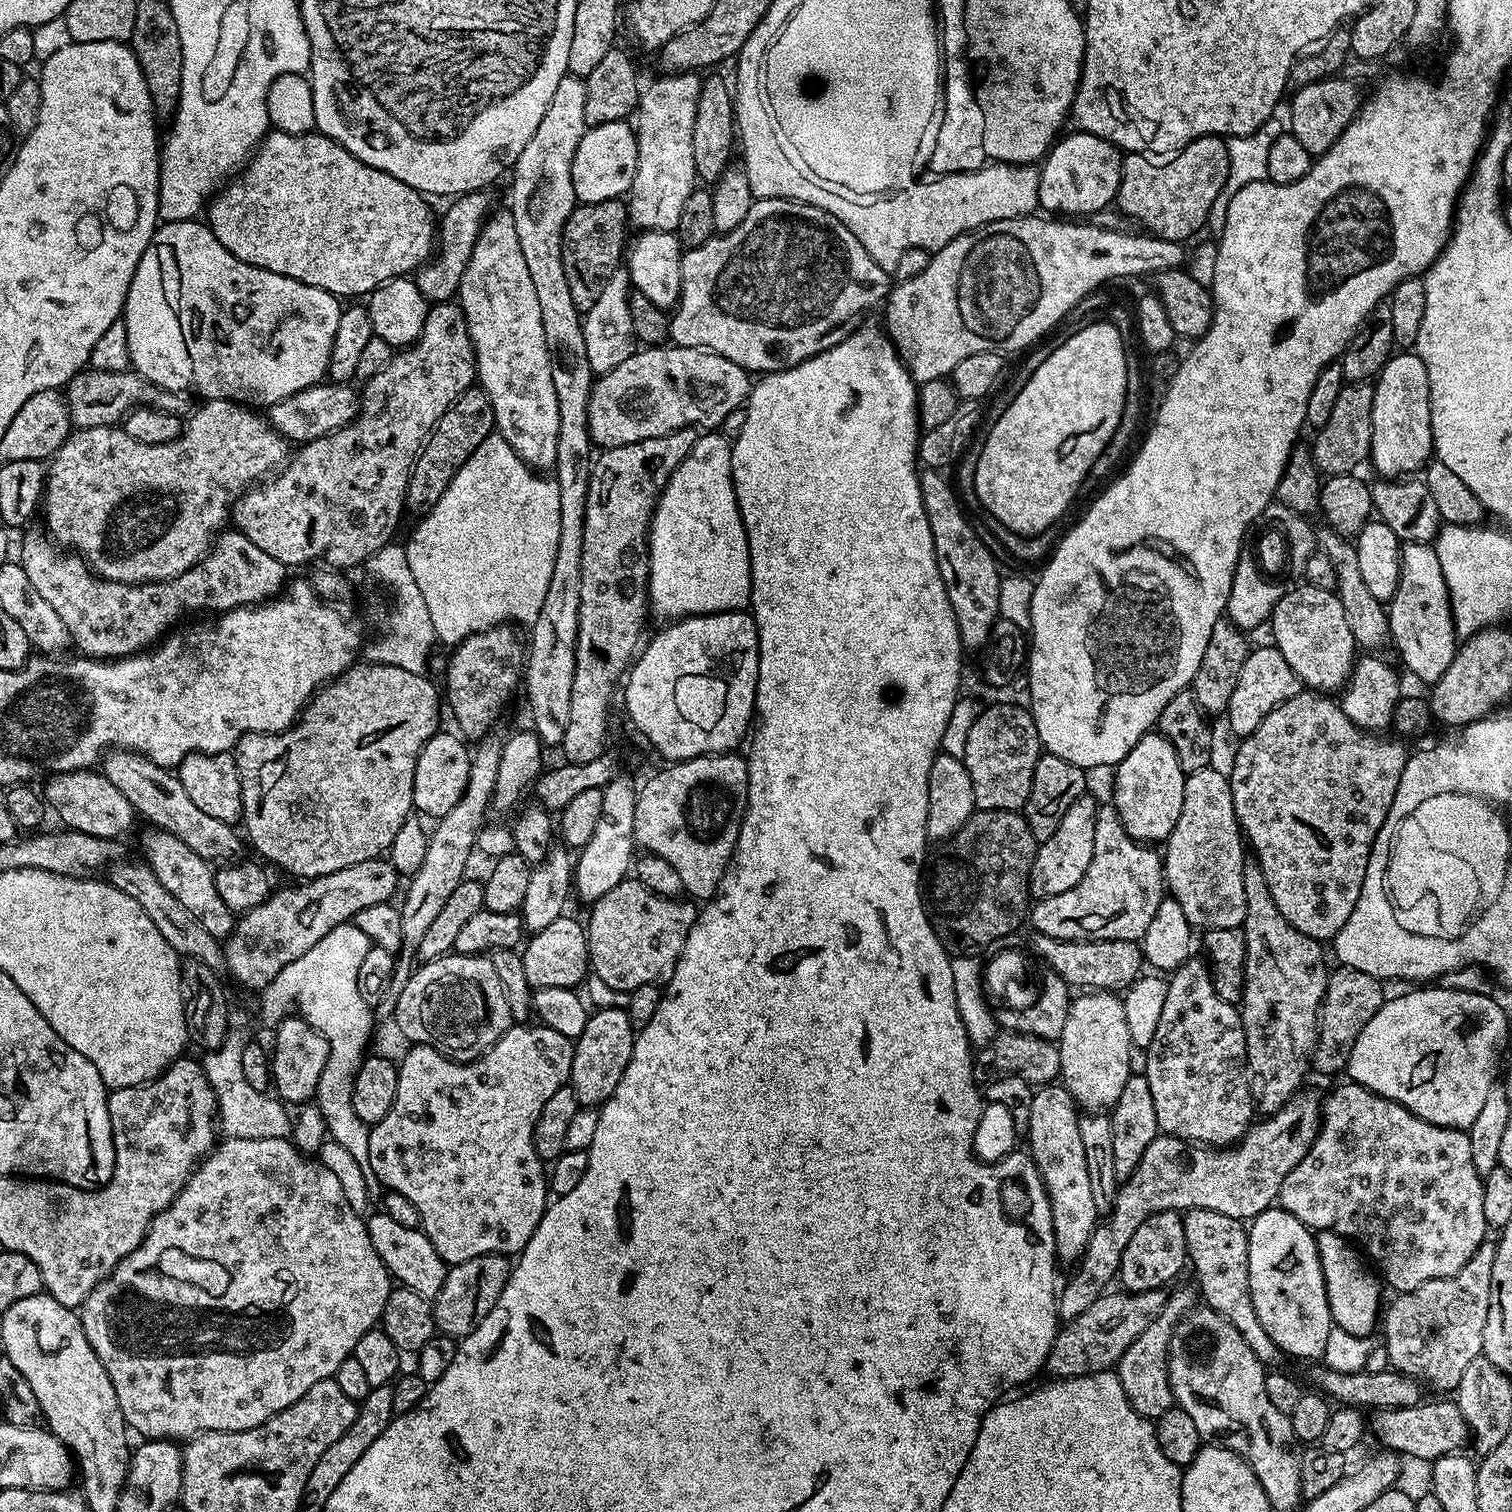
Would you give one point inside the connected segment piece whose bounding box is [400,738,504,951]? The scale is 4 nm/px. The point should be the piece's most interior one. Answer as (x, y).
(449, 847)

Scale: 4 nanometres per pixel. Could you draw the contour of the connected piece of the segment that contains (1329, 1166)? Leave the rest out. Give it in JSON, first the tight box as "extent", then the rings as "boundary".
{"extent":[1278,1083,1490,1293],"boundary":[[[1343,1083],[1329,1094],[1328,1101],[1326,1099],[1323,1101],[1320,1133],[1314,1138],[1314,1142],[1302,1158],[1302,1162],[1298,1162],[1298,1166],[1294,1166],[1294,1170],[1290,1170],[1290,1174],[1286,1174],[1286,1182],[1282,1182],[1282,1190],[1278,1197],[1279,1207],[1294,1218],[1298,1218],[1298,1222],[1302,1222],[1316,1232],[1333,1232],[1339,1236],[1345,1236],[1353,1245],[1359,1246],[1363,1255],[1371,1261],[1375,1271],[1382,1277],[1383,1283],[1387,1287],[1389,1284],[1390,1287],[1396,1288],[1392,1290],[1397,1293],[1414,1290],[1418,1286],[1422,1286],[1422,1282],[1460,1275],[1469,1267],[1468,1263],[1471,1260],[1473,1263],[1477,1259],[1480,1245],[1485,1243],[1487,1237],[1484,1235],[1489,1235],[1490,1232],[1486,1214],[1482,1214],[1484,1182],[1478,1174],[1478,1170],[1474,1170],[1474,1160],[1470,1158],[1470,1138],[1467,1131],[1431,1124],[1418,1118],[1401,1104],[1382,1098],[1370,1089],[1363,1088],[1361,1084]]]}

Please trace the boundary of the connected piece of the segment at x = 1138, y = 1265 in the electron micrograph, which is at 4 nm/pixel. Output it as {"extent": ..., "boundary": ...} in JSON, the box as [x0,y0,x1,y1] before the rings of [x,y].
{"extent":[1118,1212,1188,1292],"boundary":[[[1159,1212],[1138,1230],[1126,1242],[1126,1250],[1122,1250],[1118,1284],[1126,1292],[1145,1292],[1155,1288],[1164,1288],[1171,1285],[1176,1275],[1186,1268],[1188,1251],[1186,1250],[1186,1230],[1184,1229],[1184,1217],[1178,1212]]]}

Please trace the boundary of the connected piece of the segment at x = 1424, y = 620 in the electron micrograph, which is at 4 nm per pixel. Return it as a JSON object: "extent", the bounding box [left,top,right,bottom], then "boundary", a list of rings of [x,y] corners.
{"extent":[1387,543,1458,686],"boundary":[[[1405,543],[1400,549],[1400,581],[1398,590],[1387,605],[1388,625],[1392,631],[1391,643],[1396,644],[1396,652],[1400,660],[1421,680],[1425,686],[1431,686],[1446,674],[1450,662],[1456,657],[1458,637],[1456,623],[1452,621],[1452,603],[1448,600],[1446,578],[1442,574],[1442,562],[1438,562],[1438,554],[1432,544]]]}

